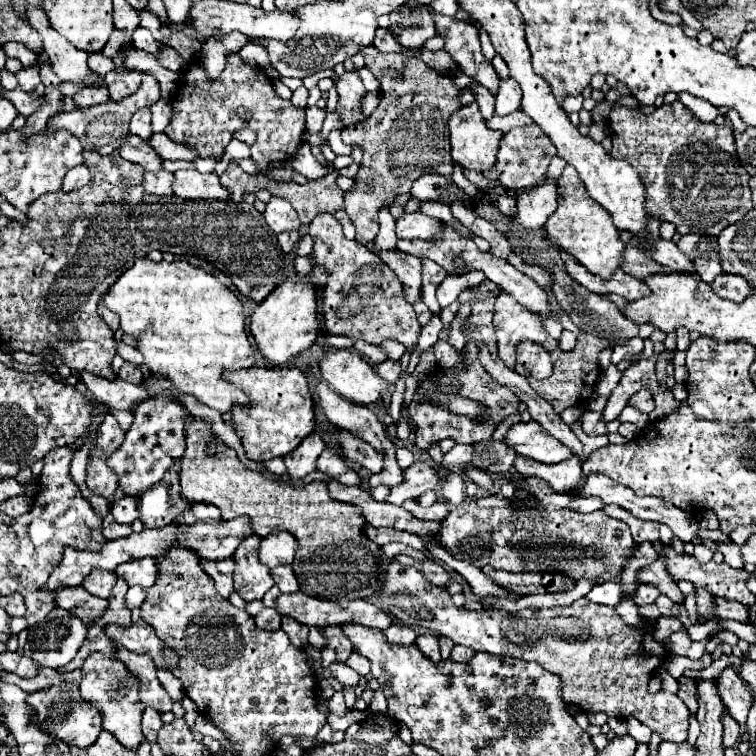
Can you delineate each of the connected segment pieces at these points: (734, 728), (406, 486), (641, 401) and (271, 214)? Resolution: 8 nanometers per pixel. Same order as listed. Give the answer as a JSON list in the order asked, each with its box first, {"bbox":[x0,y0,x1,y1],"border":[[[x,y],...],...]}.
[{"bbox":[723,716,743,748],"border":[[[729,716],[723,718],[723,742],[727,748],[737,746],[741,732],[743,732],[743,728],[737,726],[737,722],[733,722],[733,718],[729,718]]]},{"bbox":[387,462,441,506],"border":[[[415,462],[411,468],[405,470],[403,482],[391,488],[387,502],[401,506],[405,500],[417,498],[429,490],[439,490],[439,486],[441,486],[441,478],[435,474],[435,470],[425,462]]]},{"bbox":[629,390,655,414],"border":[[[641,390],[637,396],[633,396],[629,404],[635,406],[637,410],[645,412],[645,414],[649,414],[649,412],[655,408],[655,404],[653,404],[653,396],[651,396],[647,390]]]},{"bbox":[265,196,301,234],"border":[[[271,196],[271,200],[267,202],[265,218],[267,218],[267,224],[271,226],[271,230],[275,234],[301,228],[301,220],[297,218],[297,212],[293,210],[293,206],[289,202],[285,202],[283,198],[277,198],[277,196]]]}]

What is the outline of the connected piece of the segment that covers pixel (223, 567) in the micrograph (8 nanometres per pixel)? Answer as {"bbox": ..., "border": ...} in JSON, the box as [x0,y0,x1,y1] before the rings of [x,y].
{"bbox":[201,560,233,598],"border":[[[201,560],[201,568],[215,580],[217,592],[227,598],[233,592],[233,560]]]}

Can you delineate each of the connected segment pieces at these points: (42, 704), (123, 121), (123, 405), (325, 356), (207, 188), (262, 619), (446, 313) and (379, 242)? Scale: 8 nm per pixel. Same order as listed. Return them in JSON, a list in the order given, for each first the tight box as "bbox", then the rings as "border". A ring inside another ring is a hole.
[{"bbox":[29,682,103,748],"border":[[[59,682],[55,686],[31,692],[29,704],[33,704],[39,728],[43,732],[47,732],[49,736],[63,740],[69,746],[79,746],[79,748],[91,746],[97,740],[99,732],[103,730],[101,714],[97,712],[95,706],[89,706],[89,702],[85,702],[81,698],[79,686],[73,684],[73,682]]]},{"bbox":[49,72,161,154],"border":[[[143,72],[143,82],[141,82],[139,90],[135,94],[131,94],[129,98],[123,98],[121,102],[109,100],[105,104],[97,104],[97,106],[83,108],[83,110],[61,112],[53,120],[49,120],[49,128],[69,130],[71,134],[75,134],[81,140],[85,150],[95,150],[101,154],[113,154],[117,150],[117,146],[121,146],[125,134],[129,134],[129,120],[135,114],[135,110],[139,110],[143,106],[153,106],[159,98],[161,98],[161,86],[159,86],[157,78]]]},{"bbox":[81,370,145,410],"border":[[[83,370],[81,380],[89,388],[89,392],[95,394],[95,398],[109,408],[129,410],[129,406],[133,406],[133,402],[137,402],[137,398],[145,398],[145,390],[141,390],[141,386],[135,386],[121,378],[107,380],[107,378],[101,378],[101,376],[95,376],[95,374]]]},{"bbox":[319,350,387,406],"border":[[[355,350],[323,352],[319,358],[319,372],[337,394],[363,406],[373,404],[387,388],[387,382],[379,378],[369,362]]]},{"bbox":[173,170,229,200],"border":[[[177,170],[173,172],[173,194],[179,198],[197,200],[229,200],[229,192],[221,186],[219,176],[201,174],[197,170]]]},{"bbox":[255,608,281,630],"border":[[[263,608],[257,616],[255,616],[255,624],[261,630],[279,630],[281,628],[281,616],[277,614],[277,610],[273,608]]]},{"bbox":[439,300,460,340],"border":[[[456,300],[451,305],[449,305],[449,307],[441,310],[440,319],[443,323],[443,328],[439,334],[440,340],[447,340],[447,332],[450,327],[450,323],[458,312],[459,307],[460,302]]]},{"bbox":[373,210,397,252],"border":[[[383,210],[379,222],[381,222],[381,228],[379,228],[379,234],[377,234],[373,246],[375,246],[377,252],[381,252],[381,250],[393,250],[395,244],[397,244],[397,236],[393,234],[393,222],[395,222],[395,218],[389,214],[389,210]]]}]

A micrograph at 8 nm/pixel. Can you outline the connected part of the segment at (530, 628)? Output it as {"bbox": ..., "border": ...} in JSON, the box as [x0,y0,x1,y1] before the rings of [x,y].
{"bbox":[375,562,691,740],"border":[[[391,562],[385,568],[381,588],[375,592],[375,604],[401,624],[447,636],[475,652],[539,662],[545,670],[559,676],[563,702],[583,712],[605,712],[609,718],[637,718],[659,732],[663,740],[687,740],[691,714],[683,701],[669,692],[647,692],[651,674],[667,660],[667,648],[653,638],[653,626],[647,622],[631,628],[613,608],[593,604],[587,598],[579,598],[565,608],[531,610],[529,614],[527,610],[517,614],[505,610],[465,610],[453,604],[445,588],[425,580],[417,568],[399,562]]]}

